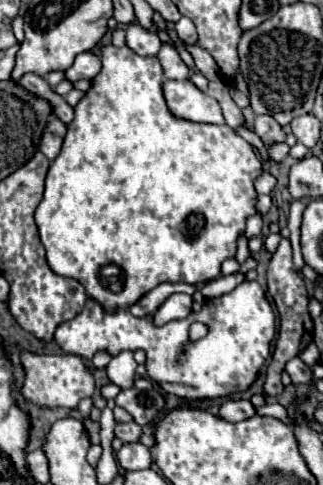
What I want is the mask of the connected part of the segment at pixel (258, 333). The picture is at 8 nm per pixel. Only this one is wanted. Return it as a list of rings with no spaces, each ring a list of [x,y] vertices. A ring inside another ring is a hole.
[[[243,281],[239,287],[235,287],[231,293],[225,293],[221,297],[207,299],[203,309],[199,313],[191,313],[185,319],[169,321],[163,327],[155,327],[151,317],[135,317],[127,309],[121,309],[117,313],[105,313],[97,301],[87,299],[85,309],[73,319],[65,321],[65,325],[57,327],[57,333],[54,333],[54,340],[59,343],[59,347],[65,353],[79,355],[83,359],[93,359],[93,355],[101,349],[109,351],[111,355],[117,355],[119,351],[125,349],[145,349],[146,362],[145,367],[149,377],[159,383],[167,393],[175,393],[177,397],[183,399],[217,399],[217,397],[227,397],[233,393],[243,393],[251,387],[251,383],[257,379],[257,373],[265,359],[271,353],[271,341],[275,337],[275,313],[265,297],[265,291],[257,281]],[[193,321],[199,321],[207,325],[209,333],[199,339],[197,343],[189,341],[189,325]]]

